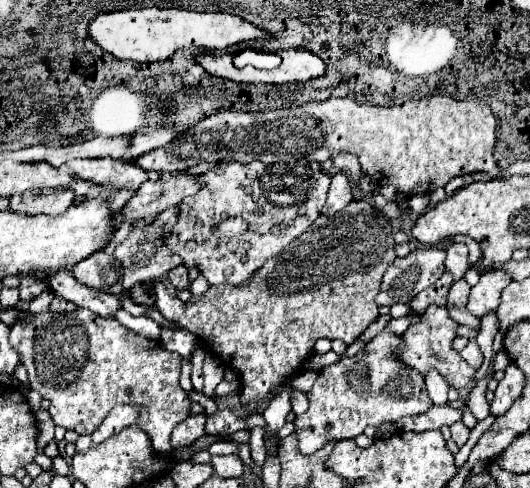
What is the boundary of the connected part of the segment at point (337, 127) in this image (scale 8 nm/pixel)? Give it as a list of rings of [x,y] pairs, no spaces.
[[[329,98],[329,100],[323,100],[323,102],[307,102],[303,106],[295,106],[295,108],[277,108],[277,110],[267,110],[267,112],[247,112],[247,110],[223,110],[223,112],[217,112],[213,116],[207,116],[205,120],[201,120],[197,126],[189,128],[187,132],[179,134],[177,138],[173,138],[169,144],[161,146],[161,148],[155,148],[155,150],[149,150],[147,154],[141,154],[139,158],[131,160],[135,166],[151,172],[179,172],[183,168],[191,168],[203,160],[207,162],[213,162],[213,160],[223,160],[223,162],[229,162],[229,160],[235,160],[235,162],[241,162],[241,164],[247,164],[247,162],[253,162],[253,160],[259,160],[263,164],[275,164],[275,162],[293,162],[295,158],[301,158],[305,156],[307,162],[325,162],[327,158],[331,158],[333,154],[345,150],[345,152],[351,152],[351,154],[357,154],[361,166],[367,170],[367,174],[373,178],[373,182],[377,184],[395,184],[405,196],[413,196],[413,194],[429,194],[433,192],[435,188],[443,188],[453,176],[465,176],[469,172],[487,172],[489,176],[497,176],[501,174],[501,168],[497,166],[495,162],[495,156],[493,156],[493,146],[495,146],[495,128],[497,128],[497,118],[495,114],[491,112],[491,108],[483,102],[483,106],[467,106],[467,108],[401,108],[399,106],[377,106],[377,104],[357,104],[355,100],[351,98]]]

